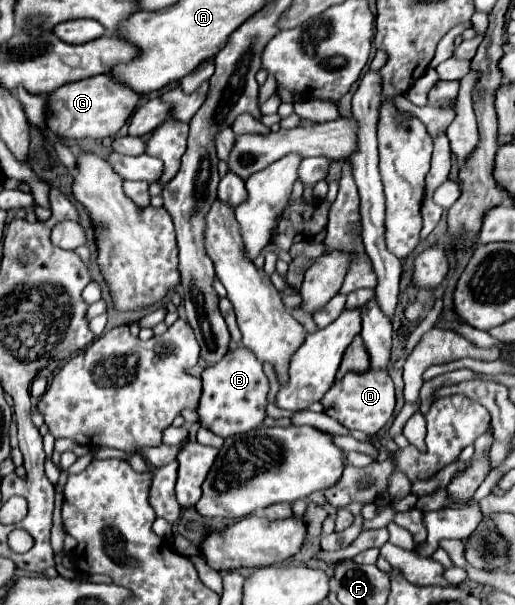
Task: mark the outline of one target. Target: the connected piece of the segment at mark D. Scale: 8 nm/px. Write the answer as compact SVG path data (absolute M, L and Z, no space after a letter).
M367 370L365 374L347 374L343 380L335 382L329 392L323 396L321 404L325 406L325 414L341 422L349 430L361 430L367 436L375 436L385 422L391 418L395 408L395 388L385 370L373 372Z

